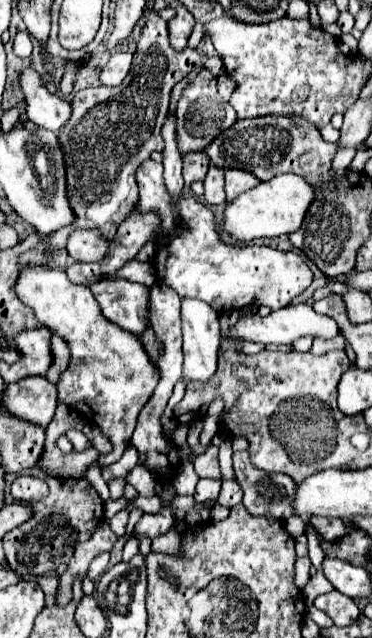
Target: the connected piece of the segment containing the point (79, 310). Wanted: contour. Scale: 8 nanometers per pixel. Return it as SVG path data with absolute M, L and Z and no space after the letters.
M27 267L17 279L17 295L33 307L37 319L45 323L51 333L61 335L69 343L71 363L61 375L59 399L77 409L85 421L99 425L103 435L111 441L111 453L101 455L99 463L109 465L121 459L135 431L137 415L159 383L159 367L149 359L139 337L109 323L101 315L93 293L69 281L65 271Z

